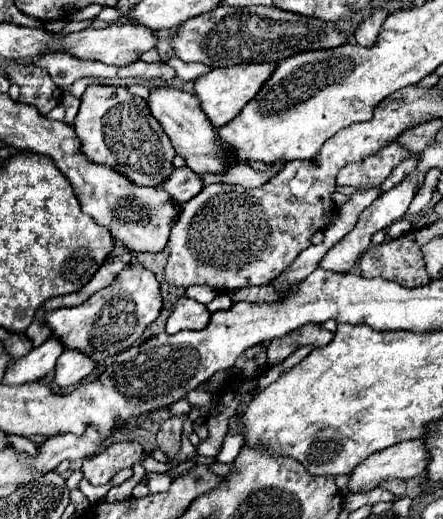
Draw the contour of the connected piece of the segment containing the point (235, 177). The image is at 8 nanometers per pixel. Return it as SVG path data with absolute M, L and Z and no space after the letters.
M278 160L274 164L268 166L266 172L260 172L260 170L254 170L252 166L248 164L232 164L228 166L228 170L224 172L224 176L218 176L218 174L204 174L202 180L204 184L212 184L212 182L232 182L232 184L240 184L240 186L246 186L246 188L256 188L256 186L262 186L266 184L266 180L270 180L274 174L278 174L278 170L282 168L284 160Z

